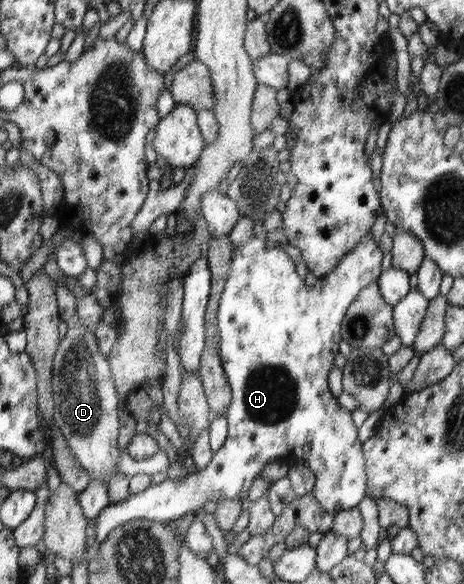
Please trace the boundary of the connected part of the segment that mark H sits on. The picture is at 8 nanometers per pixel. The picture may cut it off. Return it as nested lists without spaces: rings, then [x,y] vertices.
[[[253,232],[252,239],[248,243],[244,243],[240,247],[235,247],[233,252],[233,260],[231,261],[230,276],[227,278],[227,284],[223,288],[223,296],[219,300],[218,308],[218,325],[219,325],[219,355],[223,361],[223,369],[226,371],[227,382],[231,386],[231,405],[226,410],[226,419],[228,422],[228,438],[226,438],[225,444],[221,450],[211,455],[211,457],[203,463],[204,470],[194,473],[188,473],[185,479],[175,480],[172,477],[160,481],[158,484],[152,483],[146,490],[137,492],[124,497],[120,502],[112,502],[106,508],[102,509],[100,515],[93,520],[95,526],[94,540],[104,542],[111,533],[120,526],[136,521],[137,519],[147,519],[154,522],[169,522],[176,521],[184,516],[188,515],[193,510],[203,506],[205,502],[218,502],[219,500],[232,500],[246,498],[248,496],[248,490],[252,486],[252,480],[256,480],[260,476],[260,472],[266,468],[268,462],[272,460],[280,460],[280,458],[288,458],[290,464],[296,464],[296,460],[302,460],[302,464],[306,464],[306,468],[310,468],[314,473],[315,485],[312,489],[312,494],[317,498],[317,501],[331,513],[338,513],[343,510],[348,510],[354,507],[358,507],[358,502],[362,501],[362,498],[366,497],[366,472],[364,470],[364,456],[362,456],[363,447],[358,442],[358,428],[352,420],[352,412],[343,408],[342,404],[338,404],[336,396],[330,394],[328,390],[328,374],[332,370],[332,364],[334,364],[334,358],[338,356],[338,342],[342,340],[342,324],[344,317],[347,316],[347,310],[351,306],[352,302],[359,296],[360,291],[366,288],[369,284],[372,284],[381,275],[383,268],[381,267],[381,260],[383,259],[383,253],[378,247],[378,242],[375,243],[372,236],[363,238],[363,242],[357,248],[353,248],[351,252],[343,258],[335,266],[333,272],[329,272],[326,276],[321,276],[320,283],[315,287],[308,288],[304,284],[304,280],[296,273],[296,266],[292,261],[292,258],[286,253],[286,250],[277,242],[272,240],[265,240],[256,237]]]

